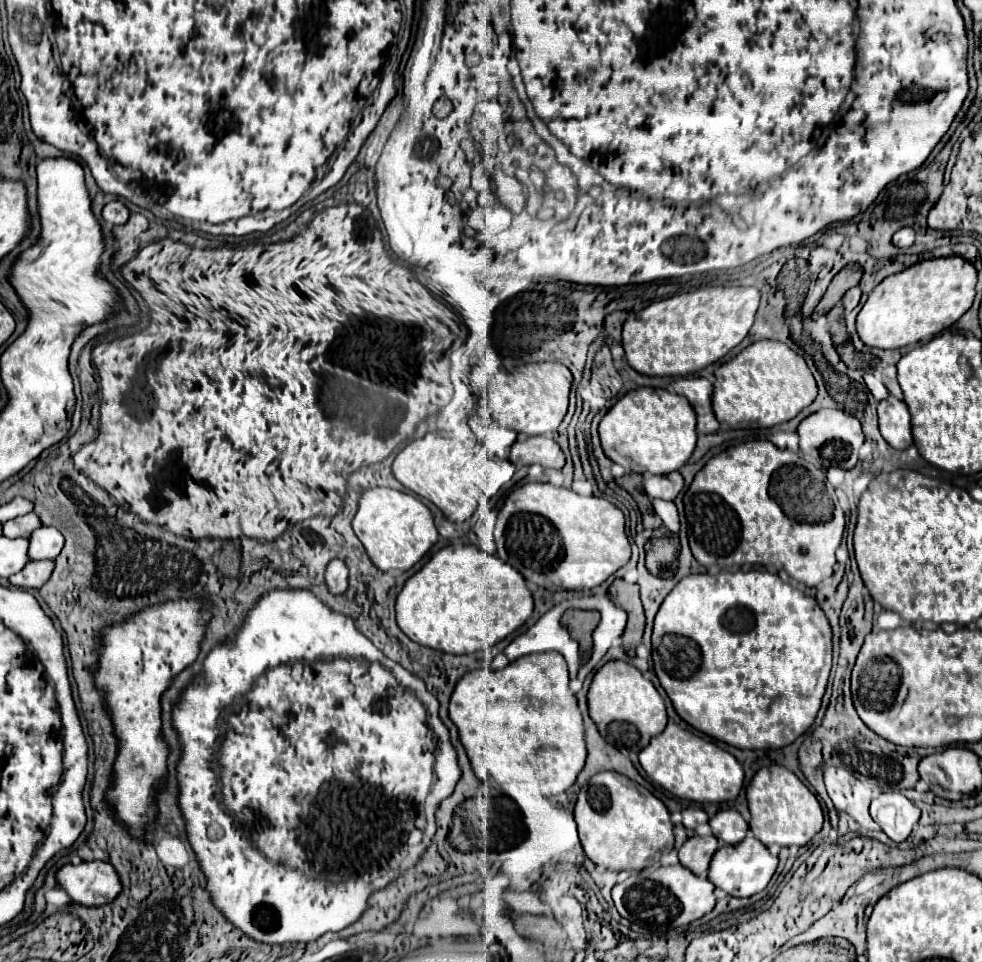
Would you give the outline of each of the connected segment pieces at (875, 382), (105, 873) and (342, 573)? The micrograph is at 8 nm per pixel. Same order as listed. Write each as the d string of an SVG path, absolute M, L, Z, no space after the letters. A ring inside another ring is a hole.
M866 373L866 375L864 375L864 383L866 383L868 391L870 391L878 401L882 401L882 399L888 395L888 389L884 387L884 383L882 383L880 379L876 379L872 373Z
M82 861L56 871L56 883L66 891L72 905L98 907L112 903L122 891L120 877L106 861Z
M334 559L326 567L324 579L326 579L326 587L328 587L328 591L332 595L342 595L346 591L346 587L348 587L348 567L344 565L344 561Z

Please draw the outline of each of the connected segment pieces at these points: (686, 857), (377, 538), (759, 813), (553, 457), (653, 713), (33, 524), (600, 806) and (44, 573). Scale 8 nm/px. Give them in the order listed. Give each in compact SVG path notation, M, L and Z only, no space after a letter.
M692 835L678 849L678 859L694 875L706 875L706 871L710 867L710 859L716 849L718 849L718 841L714 839L714 835L706 835L706 837Z
M374 487L362 493L358 511L352 519L352 529L362 541L370 561L380 571L408 571L438 541L430 509L414 495L386 487Z
M770 765L762 767L746 789L750 809L750 831L764 845L780 847L804 847L822 829L822 807L816 795L786 767Z
M538 435L538 437L526 437L524 441L516 441L510 449L508 459L516 465L542 465L552 469L564 467L564 453L560 451L558 443L550 435Z
M608 661L596 671L588 691L588 713L602 739L620 751L634 753L644 749L652 737L660 735L668 721L664 701L652 681L648 681L634 665L626 661Z
M28 513L28 515L22 515L22 517L16 517L12 521L6 521L4 523L4 535L10 537L10 539L16 539L16 537L24 537L28 539L30 533L34 529L38 529L42 523L38 519L36 513Z
M614 771L594 775L580 789L574 805L574 821L586 857L596 865L612 867L612 871L640 871L674 847L672 821L666 805L642 785Z
M28 561L22 571L10 575L10 583L24 589L40 589L52 575L54 561Z

